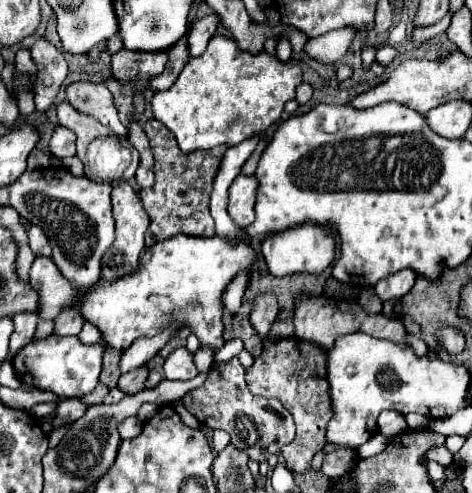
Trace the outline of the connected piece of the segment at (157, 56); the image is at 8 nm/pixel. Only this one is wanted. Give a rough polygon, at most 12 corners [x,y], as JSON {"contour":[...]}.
{"contour":[[121,49],[111,59],[123,85],[155,77],[167,65],[167,51]]}

